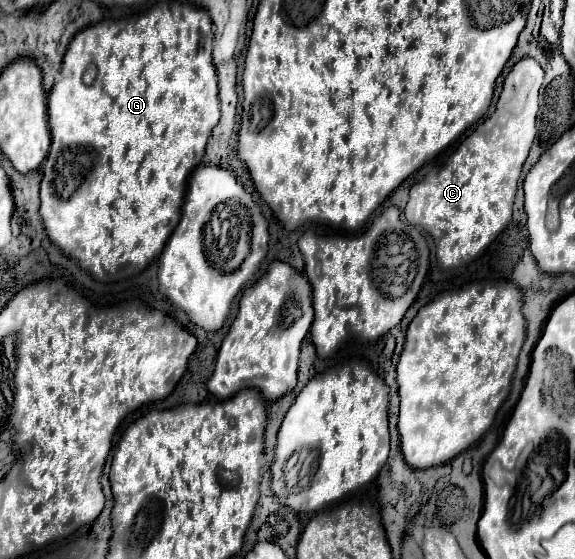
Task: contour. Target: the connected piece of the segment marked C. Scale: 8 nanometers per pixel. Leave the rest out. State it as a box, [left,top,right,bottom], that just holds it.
[404,58,544,268]

